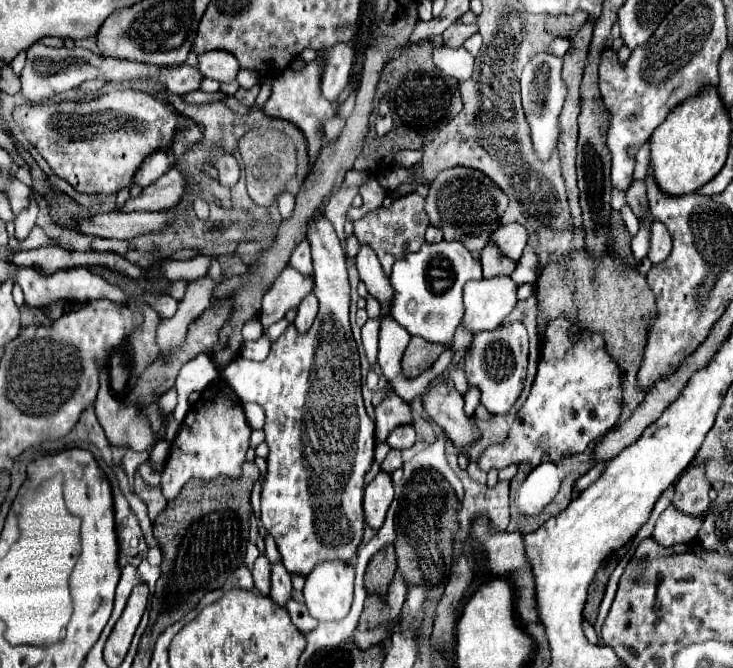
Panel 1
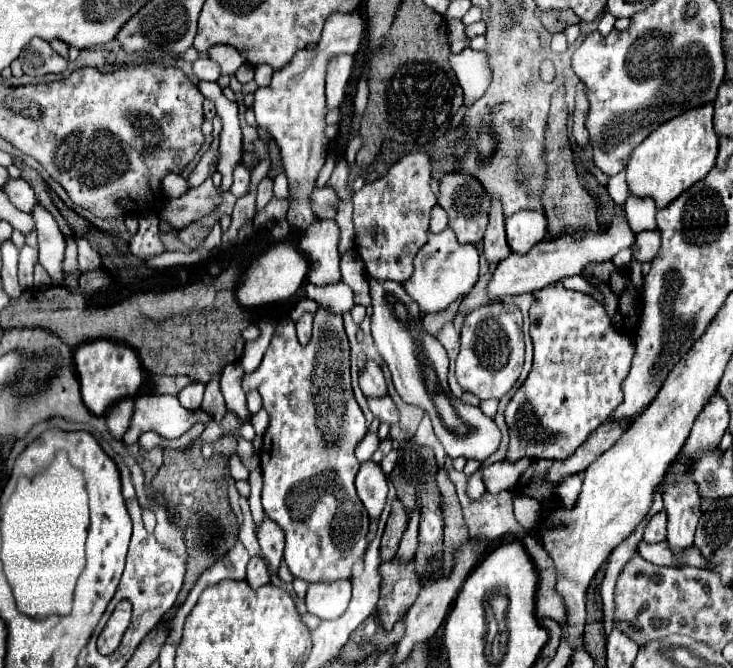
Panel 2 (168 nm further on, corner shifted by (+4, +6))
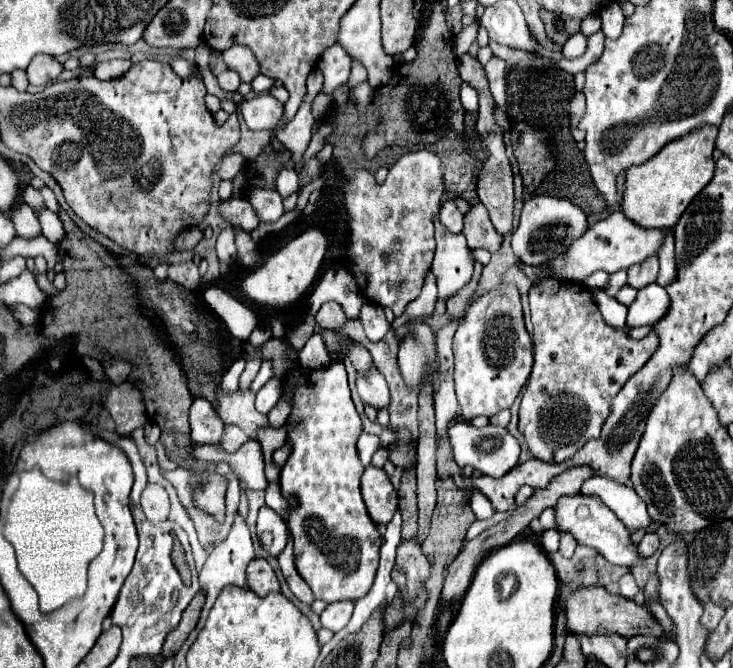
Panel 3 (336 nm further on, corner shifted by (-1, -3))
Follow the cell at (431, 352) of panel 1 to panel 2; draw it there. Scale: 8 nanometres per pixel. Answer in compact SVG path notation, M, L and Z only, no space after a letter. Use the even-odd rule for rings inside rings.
M456 299L456 303L452 303L452 307L448 307L448 311L440 311L436 315L426 315L424 317L424 329L430 333L430 335L438 335L438 331L456 317L458 313L458 307L460 307L460 301L462 299Z

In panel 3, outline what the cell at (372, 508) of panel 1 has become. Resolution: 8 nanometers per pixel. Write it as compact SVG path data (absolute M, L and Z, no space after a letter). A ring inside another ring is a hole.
M367 466L361 476L361 492L371 520L375 524L389 524L397 510L397 492L385 470Z

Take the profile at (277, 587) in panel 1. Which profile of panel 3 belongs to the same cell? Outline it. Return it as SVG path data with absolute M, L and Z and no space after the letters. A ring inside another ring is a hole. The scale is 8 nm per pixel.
M263 506L259 510L259 518L257 518L257 538L259 538L261 546L271 556L279 556L283 552L283 548L287 546L287 538L289 538L287 524L269 506Z

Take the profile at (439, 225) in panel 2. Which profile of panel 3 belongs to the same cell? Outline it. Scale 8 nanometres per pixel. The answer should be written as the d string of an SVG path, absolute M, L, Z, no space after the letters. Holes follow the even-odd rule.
M447 200L443 206L441 206L441 212L439 212L439 220L441 224L453 232L453 234L459 234L463 230L463 214L455 208L455 204L451 200Z

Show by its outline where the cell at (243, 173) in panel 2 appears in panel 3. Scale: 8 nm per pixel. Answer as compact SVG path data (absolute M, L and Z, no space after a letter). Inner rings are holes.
M253 188L247 194L249 204L253 206L259 222L277 222L283 214L283 200L277 194L277 190L265 190L265 188Z

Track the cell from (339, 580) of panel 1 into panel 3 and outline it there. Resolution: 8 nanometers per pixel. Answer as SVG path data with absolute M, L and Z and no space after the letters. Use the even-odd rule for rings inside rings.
M349 600L327 604L327 608L321 612L321 624L331 632L339 632L343 626L347 626L351 612L353 612L353 602Z

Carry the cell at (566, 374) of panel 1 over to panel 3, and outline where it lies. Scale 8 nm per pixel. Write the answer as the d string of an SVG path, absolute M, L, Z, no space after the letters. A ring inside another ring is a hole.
M541 284L541 288L533 286L529 290L529 304L531 304L531 322L533 322L533 344L535 344L535 364L533 364L533 372L531 372L531 378L529 378L529 384L523 392L523 400L521 400L521 406L519 406L519 432L525 436L527 440L527 448L529 452L539 458L539 460L545 460L545 462L565 462L569 458L573 458L577 454L577 450L581 450L581 446L585 446L587 440L591 438L597 438L601 434L601 428L605 424L605 420L609 418L611 414L611 398L617 396L617 392L625 386L625 382L639 370L645 366L645 362L649 360L649 356L657 350L657 334L651 330L643 340L633 340L631 336L627 336L623 330L619 328L613 328L609 326L599 308L595 306L595 302L591 300L591 294L587 290L587 286L583 284Z

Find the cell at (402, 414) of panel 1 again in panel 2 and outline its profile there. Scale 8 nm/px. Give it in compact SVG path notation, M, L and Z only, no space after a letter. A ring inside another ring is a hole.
M366 359L366 365L360 373L360 389L364 395L386 395L386 381L382 375L382 369L376 361Z

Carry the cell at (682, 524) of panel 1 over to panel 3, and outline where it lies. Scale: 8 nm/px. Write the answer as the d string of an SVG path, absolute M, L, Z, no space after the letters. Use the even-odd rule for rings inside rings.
M655 532L645 534L645 536L643 536L643 540L639 542L639 552L641 552L645 558L653 556L653 554L657 552L657 548L659 548L659 536L657 536Z

